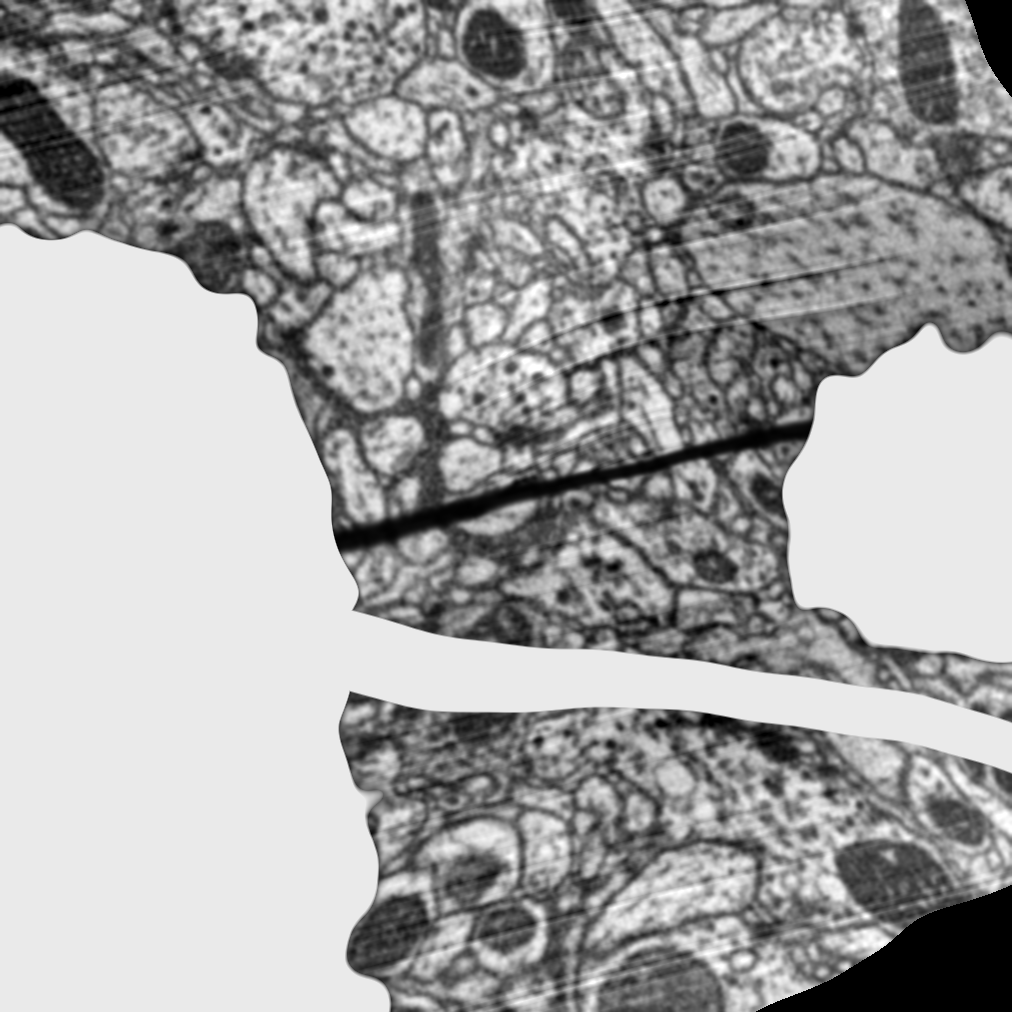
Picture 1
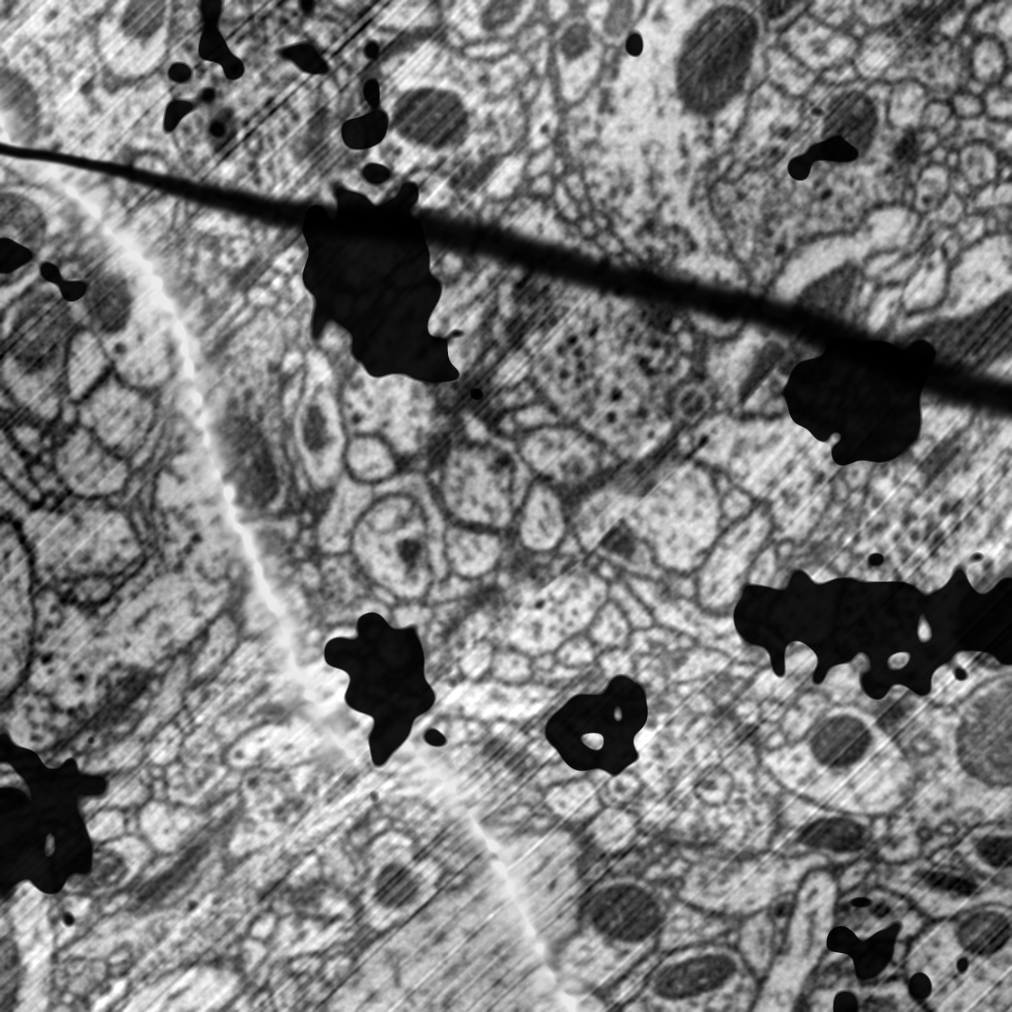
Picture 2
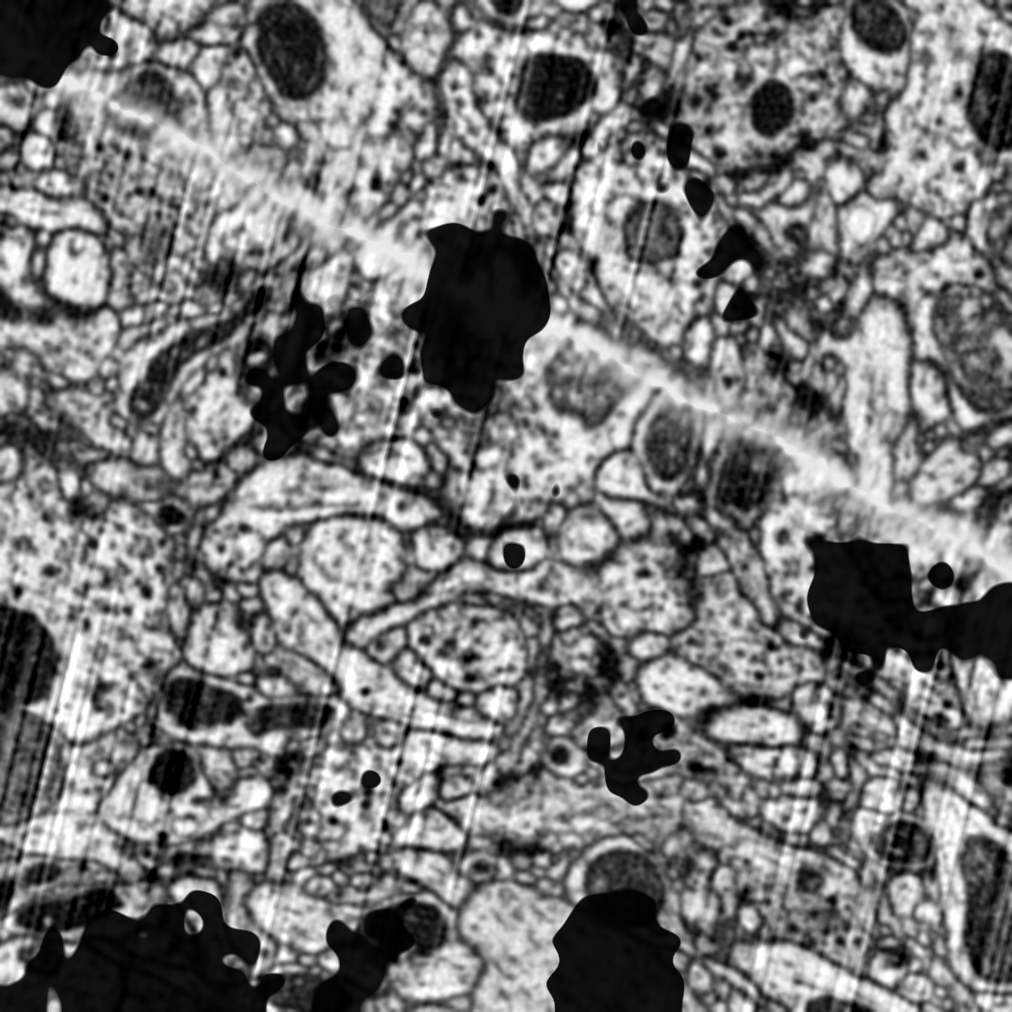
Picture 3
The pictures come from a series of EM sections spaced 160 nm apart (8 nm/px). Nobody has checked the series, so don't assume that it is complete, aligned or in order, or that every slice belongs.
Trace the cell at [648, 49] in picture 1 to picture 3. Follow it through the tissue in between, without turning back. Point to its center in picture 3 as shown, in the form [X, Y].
[289, 916]

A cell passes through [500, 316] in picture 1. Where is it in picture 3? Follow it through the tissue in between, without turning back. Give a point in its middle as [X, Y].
[407, 666]

